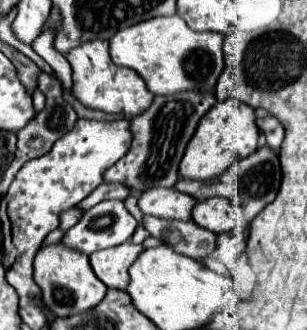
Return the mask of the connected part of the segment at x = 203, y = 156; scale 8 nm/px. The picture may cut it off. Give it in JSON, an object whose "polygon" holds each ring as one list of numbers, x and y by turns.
{"polygon":[[236,99,217,102,200,120,186,154,180,162,180,178,212,180,222,176,236,160,248,158,258,148,258,128,254,122,254,108]]}

